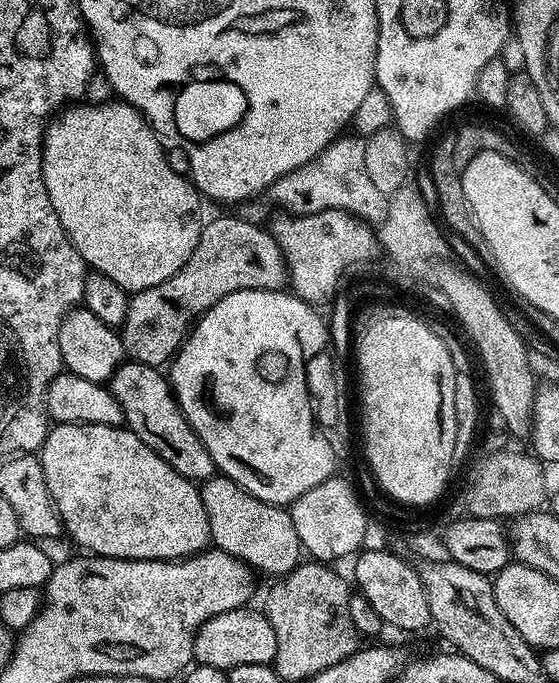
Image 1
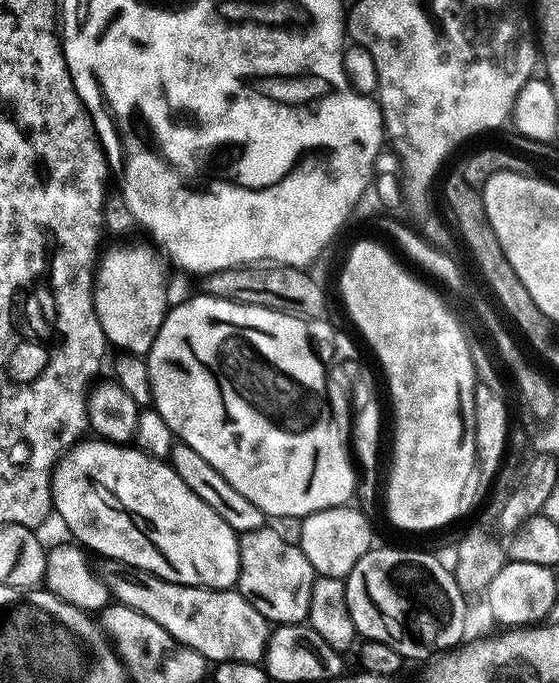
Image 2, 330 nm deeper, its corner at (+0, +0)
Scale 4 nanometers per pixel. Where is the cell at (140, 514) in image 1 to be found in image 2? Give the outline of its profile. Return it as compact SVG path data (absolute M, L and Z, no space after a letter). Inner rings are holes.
M88 439L73 444L52 469L52 506L72 531L71 539L89 553L105 556L105 561L129 564L175 584L235 589L240 579L238 534L178 478L171 463L147 456L135 446Z

